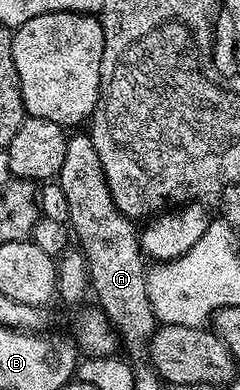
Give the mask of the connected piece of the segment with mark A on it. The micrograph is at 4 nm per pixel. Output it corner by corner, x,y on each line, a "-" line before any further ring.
88,134
71,135
67,139
64,150
64,166
60,166
56,182
60,186
60,190
64,190
65,196
68,197
69,227
76,237
77,247
86,259
88,284
92,289
92,296
94,292
95,298
98,299
95,300
97,307
102,309
103,314
114,325
124,348
127,348
134,356
145,357
156,327
154,311
148,302
148,286
146,285
148,260
142,250
139,229
137,227
134,229
135,221
119,210
108,190
106,175
100,166
100,154
96,154
96,146

